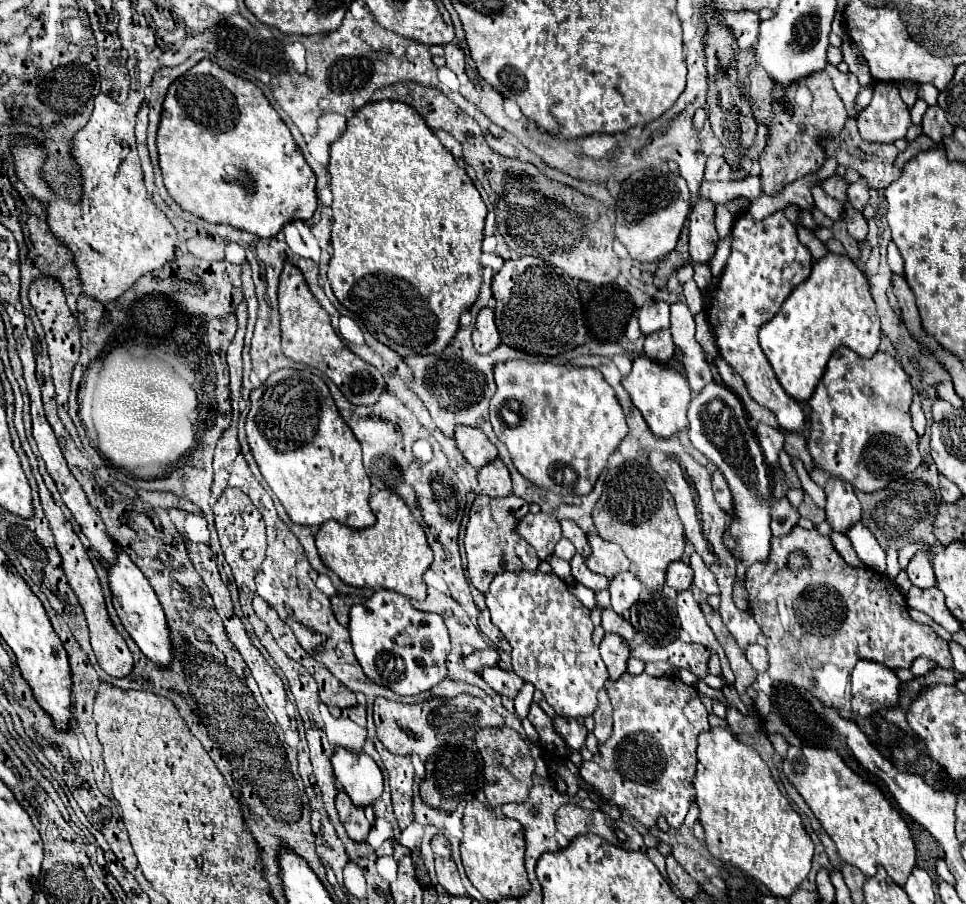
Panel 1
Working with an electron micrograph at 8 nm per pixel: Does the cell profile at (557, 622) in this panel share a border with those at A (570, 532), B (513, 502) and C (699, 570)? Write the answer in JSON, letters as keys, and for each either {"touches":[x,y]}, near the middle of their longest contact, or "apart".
{"A":"apart","B":{"touches":[510,571]},"C":"apart"}

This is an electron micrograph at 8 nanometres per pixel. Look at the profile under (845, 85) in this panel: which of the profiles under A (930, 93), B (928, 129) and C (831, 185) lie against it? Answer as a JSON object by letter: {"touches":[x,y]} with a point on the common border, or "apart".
{"A":"apart","B":"apart","C":"apart"}

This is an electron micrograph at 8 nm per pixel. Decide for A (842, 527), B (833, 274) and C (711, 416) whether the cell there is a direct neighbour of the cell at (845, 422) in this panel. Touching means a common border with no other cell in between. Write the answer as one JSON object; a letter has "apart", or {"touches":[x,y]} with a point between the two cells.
{"A":{"touches":[844,481]},"B":{"touches":[829,359]},"C":"apart"}

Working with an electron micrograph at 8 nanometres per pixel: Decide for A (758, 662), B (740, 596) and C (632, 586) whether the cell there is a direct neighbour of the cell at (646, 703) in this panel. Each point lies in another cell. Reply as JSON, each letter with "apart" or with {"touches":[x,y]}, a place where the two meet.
{"A":"apart","B":"apart","C":"apart"}

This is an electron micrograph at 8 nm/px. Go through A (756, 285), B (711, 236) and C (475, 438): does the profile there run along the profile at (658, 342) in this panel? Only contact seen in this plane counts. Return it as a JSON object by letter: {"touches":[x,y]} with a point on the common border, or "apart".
{"A":"apart","B":"apart","C":"apart"}

